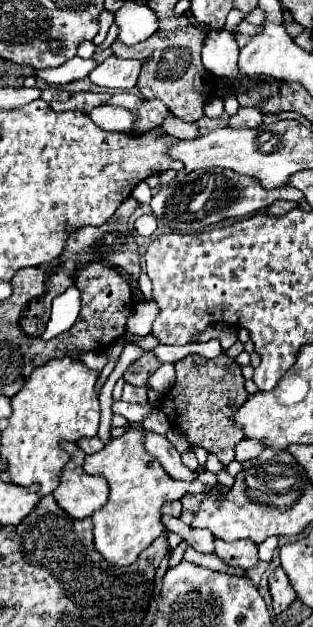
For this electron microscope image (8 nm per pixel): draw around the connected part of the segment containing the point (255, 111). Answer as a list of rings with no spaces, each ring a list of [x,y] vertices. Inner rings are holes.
[[[240,108],[234,116],[230,116],[228,126],[234,128],[258,128],[262,124],[262,110],[260,108]]]

